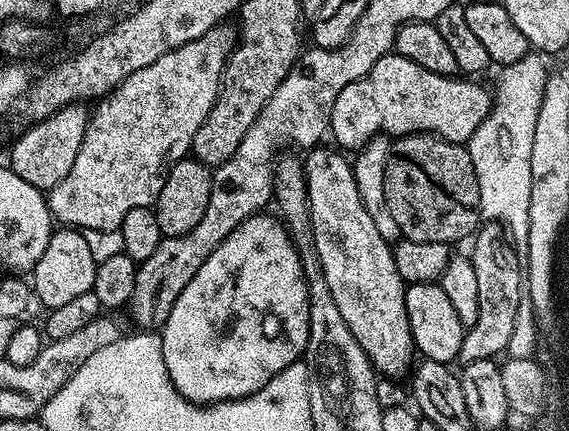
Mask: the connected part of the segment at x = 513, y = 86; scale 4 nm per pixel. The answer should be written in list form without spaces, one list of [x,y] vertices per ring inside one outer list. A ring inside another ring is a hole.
[[[528,54],[500,71],[503,73],[499,81],[493,84],[491,113],[466,143],[479,183],[482,219],[505,226],[510,239],[515,242],[526,241],[529,234],[533,132],[537,130],[537,114],[541,110],[541,98],[549,75],[548,69],[543,69],[542,59],[542,55]]]

